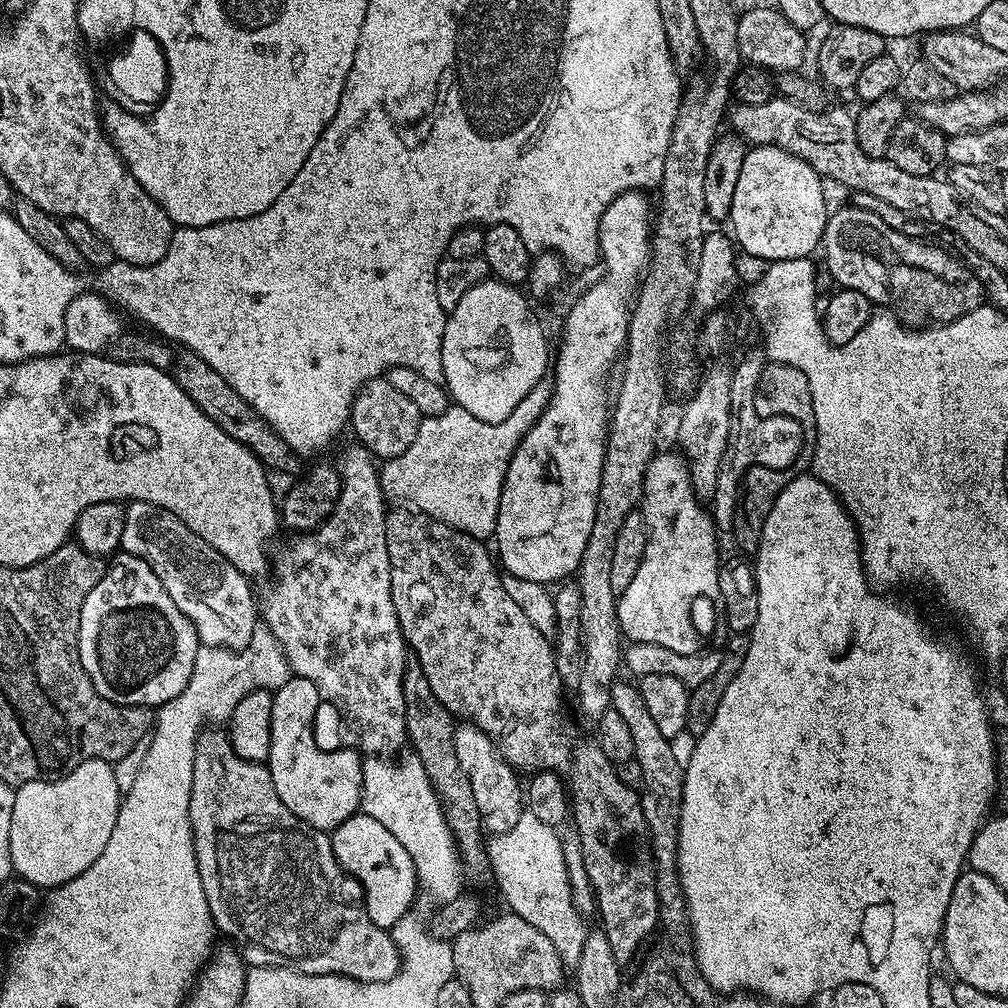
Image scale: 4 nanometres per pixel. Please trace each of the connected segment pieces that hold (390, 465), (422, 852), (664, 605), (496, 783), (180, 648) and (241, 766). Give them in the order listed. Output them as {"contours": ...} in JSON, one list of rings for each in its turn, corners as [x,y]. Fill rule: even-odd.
{"contours":[[[[541,382],[534,386],[534,390],[530,390],[530,394],[526,394],[526,398],[522,398],[522,402],[518,402],[518,406],[514,406],[514,410],[510,410],[506,418],[502,418],[502,422],[497,424],[482,422],[482,418],[474,418],[470,410],[462,410],[455,406],[449,406],[445,412],[437,416],[423,417],[414,442],[410,442],[410,450],[398,454],[387,461],[383,465],[384,468],[379,469],[380,487],[384,489],[385,497],[392,499],[393,496],[396,502],[407,502],[415,511],[423,512],[425,516],[433,516],[451,528],[470,534],[475,540],[487,541],[496,530],[500,495],[504,489],[510,458],[514,458],[514,450],[518,450],[530,426],[534,426],[542,410],[546,410],[551,396],[552,384]]],[[[368,754],[363,757],[360,811],[370,818],[378,818],[378,822],[382,822],[382,826],[386,826],[386,830],[390,830],[390,834],[394,834],[394,838],[406,846],[423,891],[425,888],[432,896],[444,896],[440,898],[461,895],[462,865],[456,840],[452,837],[434,786],[430,778],[426,778],[422,762],[414,754],[407,755],[389,758],[384,754]]],[[[660,450],[652,457],[646,466],[644,496],[638,508],[643,512],[648,527],[648,541],[646,554],[642,554],[642,566],[638,566],[638,574],[634,574],[630,586],[626,586],[626,590],[619,593],[616,601],[621,633],[632,642],[650,642],[658,646],[666,646],[666,650],[674,650],[678,654],[697,655],[702,645],[700,645],[700,636],[696,633],[696,624],[692,621],[692,603],[699,596],[719,597],[718,574],[722,555],[720,556],[720,548],[716,545],[718,529],[709,509],[694,494],[688,464],[679,451]]],[[[464,722],[456,728],[454,751],[458,754],[463,773],[470,780],[470,790],[474,790],[474,802],[478,802],[478,814],[485,829],[492,834],[510,830],[510,826],[516,825],[526,811],[526,796],[517,769],[504,761],[498,746],[475,724]]],[[[121,551],[105,567],[102,582],[86,594],[86,602],[82,602],[80,611],[80,657],[82,666],[94,682],[94,690],[115,704],[143,704],[159,706],[170,702],[190,682],[190,674],[194,670],[194,658],[202,646],[196,637],[196,627],[174,606],[174,598],[166,594],[166,586],[154,574],[152,567],[142,558],[131,556]]],[[[212,726],[201,731],[196,740],[194,754],[194,782],[190,790],[190,826],[194,854],[198,862],[198,874],[202,878],[202,890],[206,890],[206,902],[212,911],[212,921],[217,929],[233,940],[235,951],[248,966],[270,966],[271,968],[292,968],[295,972],[305,972],[311,976],[348,976],[352,980],[360,980],[363,984],[370,982],[386,982],[400,972],[400,952],[385,929],[379,928],[364,908],[360,885],[349,878],[332,849],[332,837],[327,832],[320,832],[314,826],[298,819],[293,812],[286,810],[282,798],[278,798],[278,790],[274,790],[274,778],[270,778],[267,763],[242,758],[232,748],[227,731]]]]}

